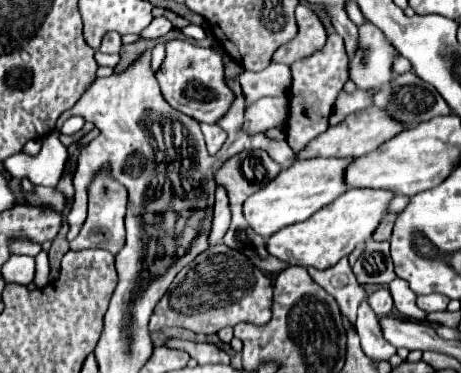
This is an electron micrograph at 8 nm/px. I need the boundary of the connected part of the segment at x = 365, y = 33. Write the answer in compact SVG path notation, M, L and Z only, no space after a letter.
M365 21L359 27L359 51L349 63L349 77L359 89L379 89L391 79L395 49L383 33Z

